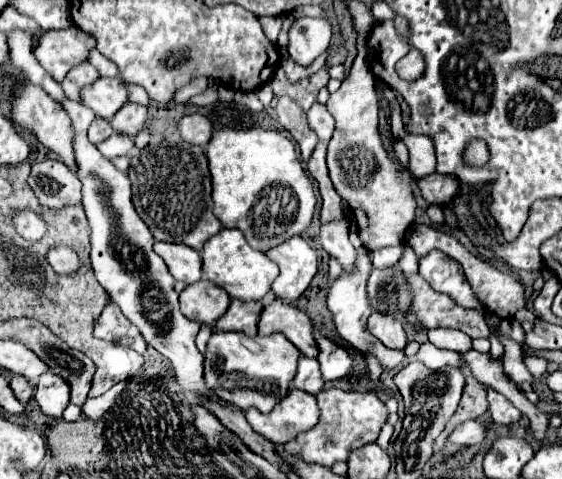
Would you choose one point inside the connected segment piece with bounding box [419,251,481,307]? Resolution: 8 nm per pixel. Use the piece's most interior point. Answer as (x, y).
(444, 274)

